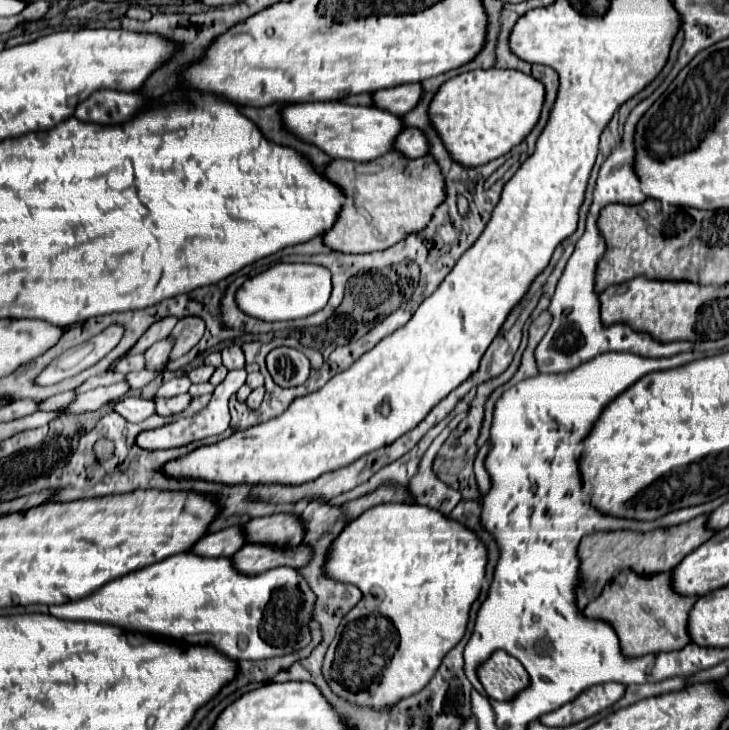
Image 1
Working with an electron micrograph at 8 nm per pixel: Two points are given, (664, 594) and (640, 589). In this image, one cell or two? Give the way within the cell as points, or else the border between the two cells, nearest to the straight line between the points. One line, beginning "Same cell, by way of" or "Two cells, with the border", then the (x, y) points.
Same cell, by way of (653, 590)

